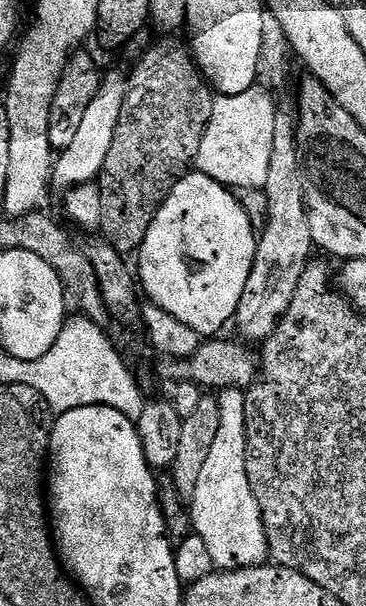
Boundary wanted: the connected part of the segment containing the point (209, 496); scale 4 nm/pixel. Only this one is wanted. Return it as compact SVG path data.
M225 388L218 393L217 399L221 406L221 426L217 429L213 450L209 450L209 458L205 458L201 478L197 478L197 490L189 504L191 527L194 535L199 536L205 546L209 546L209 555L213 558L216 569L256 568L259 564L268 563L269 553L263 515L249 486L247 473L247 392L242 388Z

